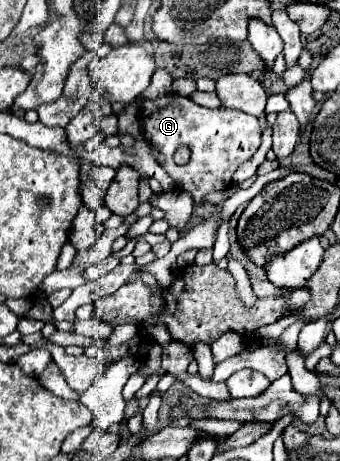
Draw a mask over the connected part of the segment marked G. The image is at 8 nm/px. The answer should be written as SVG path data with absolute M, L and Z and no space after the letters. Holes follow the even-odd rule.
M180 94L144 98L142 124L144 140L158 150L156 162L172 176L178 188L192 194L196 204L202 204L202 198L208 192L222 192L230 188L236 168L250 160L260 146L260 126L256 116L228 108L204 108L198 106L192 98L184 98ZM180 146L188 146L190 150L190 162L184 166L174 162L174 152Z

